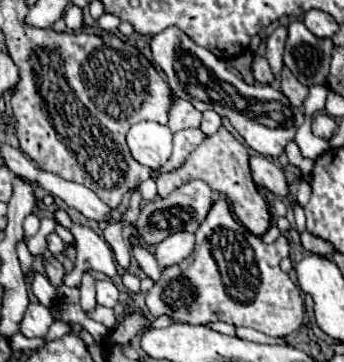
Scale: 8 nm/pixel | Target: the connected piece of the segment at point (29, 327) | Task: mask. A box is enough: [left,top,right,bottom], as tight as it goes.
[20,304,52,338]

